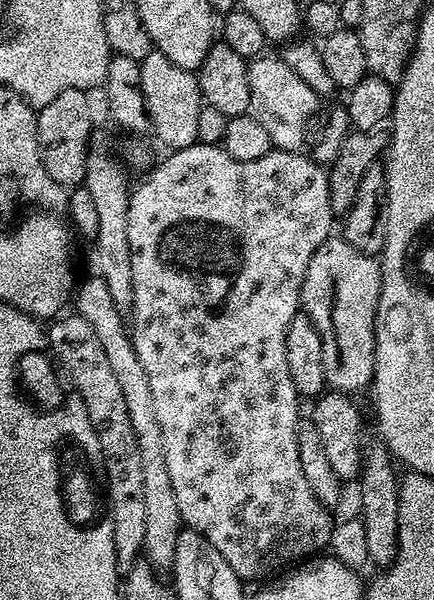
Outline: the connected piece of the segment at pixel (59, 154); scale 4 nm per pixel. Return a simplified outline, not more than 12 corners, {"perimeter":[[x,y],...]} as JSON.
{"perimeter":[[64,90],[36,114],[43,167],[66,189],[85,180],[89,97]]}

